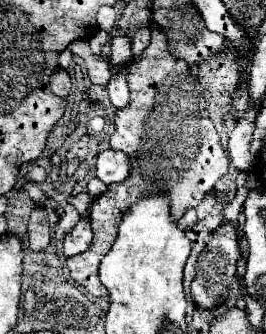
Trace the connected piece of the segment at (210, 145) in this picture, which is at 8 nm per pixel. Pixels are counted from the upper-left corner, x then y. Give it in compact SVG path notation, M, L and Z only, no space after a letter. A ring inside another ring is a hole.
M151 27L151 43L145 51L141 51L141 55L137 59L131 59L127 63L127 83L129 83L129 105L123 109L115 111L115 133L109 137L109 147L111 149L119 149L123 153L127 153L131 157L131 175L127 181L123 183L111 183L107 193L97 197L93 201L91 207L91 229L93 229L93 243L85 253L73 255L67 259L67 267L71 271L71 277L83 285L91 295L107 295L103 283L99 281L99 261L103 259L103 255L109 251L109 247L115 243L115 235L117 235L117 227L121 223L121 217L125 215L125 211L131 207L131 203L135 203L139 197L143 195L151 195L157 191L163 191L171 197L171 215L175 219L181 219L183 213L191 207L197 207L203 197L213 189L213 185L217 183L217 179L221 179L225 175L225 149L219 141L219 135L213 127L213 121L209 117L207 111L207 103L215 97L221 95L231 95L231 91L237 87L237 79L239 73L229 75L227 67L223 71L219 71L219 81L217 75L213 75L213 81L207 81L205 73L199 69L191 69L189 63L185 59L173 57L169 53L169 45L167 45L167 37L163 31L159 31L157 27ZM227 89L229 93L217 93L213 95L211 91L223 91Z

